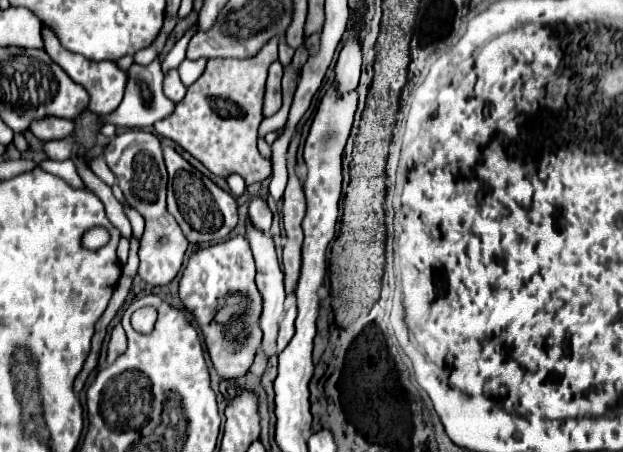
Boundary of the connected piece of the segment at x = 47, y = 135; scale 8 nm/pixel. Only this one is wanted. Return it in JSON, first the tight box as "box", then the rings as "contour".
{"box":[30,118,76,140],"contour":[[[42,118],[32,124],[30,132],[34,132],[40,140],[62,140],[68,138],[74,132],[76,124],[72,120],[64,118]]]}

